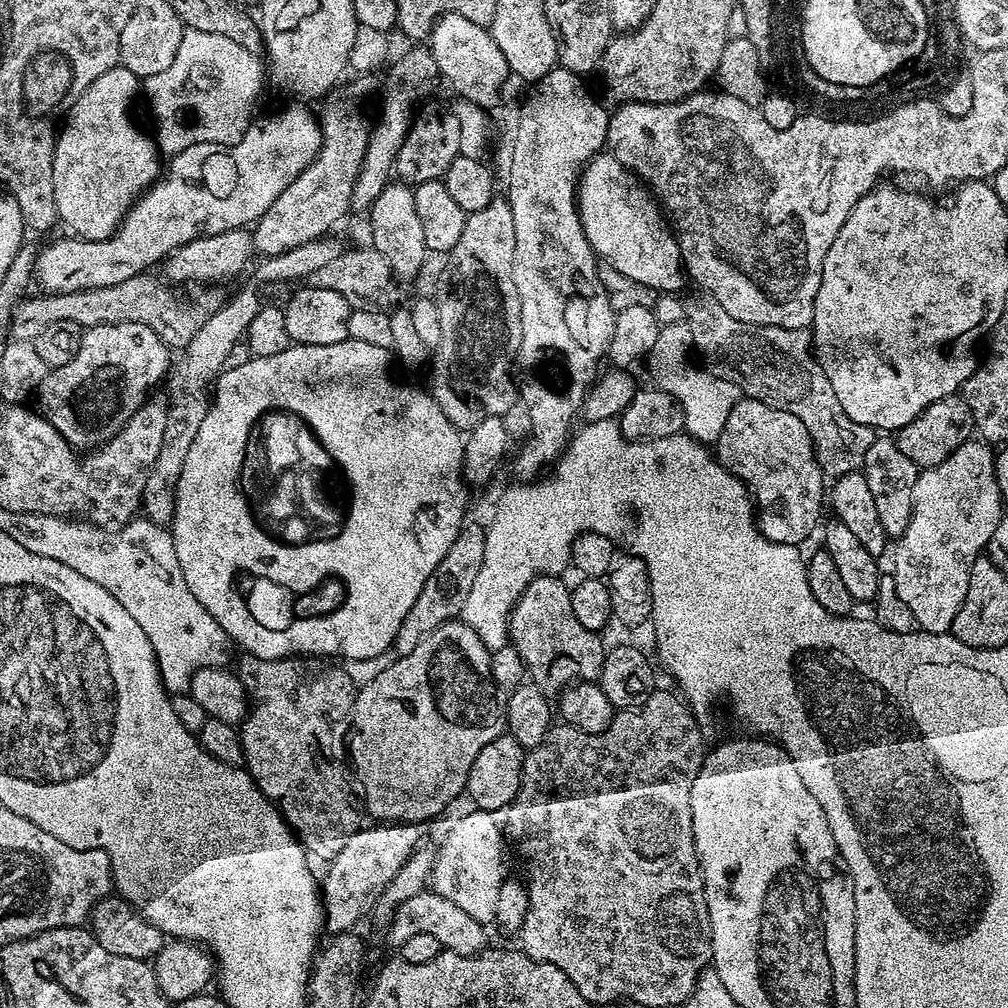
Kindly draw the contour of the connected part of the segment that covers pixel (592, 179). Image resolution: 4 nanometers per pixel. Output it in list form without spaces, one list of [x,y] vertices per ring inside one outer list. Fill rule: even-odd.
[[[610,154],[594,157],[581,175],[578,203],[586,238],[603,263],[622,270],[622,274],[642,282],[657,294],[680,292],[684,280],[686,284],[680,241],[676,239],[661,205],[635,172],[622,166],[622,162]]]

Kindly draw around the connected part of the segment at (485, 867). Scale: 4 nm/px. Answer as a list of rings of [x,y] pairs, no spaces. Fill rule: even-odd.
[[[471,810],[444,836],[436,852],[436,861],[430,881],[431,891],[450,898],[470,918],[488,922],[494,916],[494,883],[492,884],[492,848],[506,844],[497,813]]]

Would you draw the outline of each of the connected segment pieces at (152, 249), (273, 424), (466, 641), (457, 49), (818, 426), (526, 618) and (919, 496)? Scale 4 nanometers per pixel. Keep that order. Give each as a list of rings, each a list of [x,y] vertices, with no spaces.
[[[303,103],[292,104],[289,108],[284,108],[281,112],[272,112],[269,116],[261,118],[257,124],[252,124],[248,129],[243,129],[244,137],[237,144],[222,143],[214,144],[212,142],[202,142],[190,146],[186,150],[175,153],[171,157],[172,160],[167,161],[166,167],[163,169],[162,175],[147,192],[141,195],[140,199],[128,209],[124,219],[120,221],[116,227],[116,233],[112,236],[107,236],[105,240],[81,240],[79,238],[68,238],[72,240],[56,240],[53,244],[46,248],[41,247],[36,254],[36,271],[35,283],[41,284],[41,289],[44,292],[81,292],[87,288],[101,288],[102,286],[118,286],[118,282],[126,282],[126,278],[134,278],[141,274],[147,273],[156,263],[167,261],[169,257],[175,253],[177,248],[183,244],[188,244],[192,240],[196,240],[200,236],[209,236],[210,234],[222,234],[226,230],[234,230],[245,226],[255,225],[262,214],[266,214],[266,210],[270,210],[270,206],[274,206],[274,198],[278,198],[278,194],[282,194],[282,190],[286,190],[286,186],[290,186],[290,182],[294,182],[294,178],[298,178],[298,174],[302,174],[302,170],[306,170],[306,166],[312,164],[312,160],[316,157],[316,148],[314,147],[314,133],[317,131],[318,124],[314,119],[314,112],[311,112]]]
[[[351,338],[342,342],[334,342],[330,346],[310,346],[309,344],[293,344],[292,347],[282,350],[282,354],[270,354],[270,358],[252,356],[248,362],[234,370],[224,370],[214,381],[214,391],[210,396],[210,403],[206,410],[206,418],[202,418],[202,426],[198,426],[198,435],[194,443],[186,453],[186,462],[182,466],[182,475],[178,478],[176,487],[176,505],[174,506],[174,518],[170,525],[170,531],[174,538],[174,550],[178,554],[178,566],[182,566],[182,578],[186,578],[186,586],[190,586],[190,594],[206,606],[206,610],[222,626],[222,630],[228,635],[233,645],[241,644],[243,651],[250,656],[257,656],[263,660],[282,660],[285,656],[299,657],[307,654],[312,658],[339,658],[341,661],[357,660],[358,658],[374,658],[378,654],[388,652],[392,648],[394,638],[398,634],[398,626],[402,626],[402,618],[410,614],[410,606],[414,606],[414,598],[422,594],[422,586],[426,586],[426,578],[434,574],[438,562],[446,558],[446,550],[458,538],[458,530],[466,522],[464,511],[468,508],[468,492],[466,481],[462,475],[464,470],[464,440],[461,429],[455,428],[442,414],[438,402],[427,392],[419,392],[408,384],[399,384],[392,377],[388,369],[389,349],[382,346],[370,346],[370,342],[358,342]]]
[[[463,619],[448,620],[442,626],[438,626],[410,654],[393,659],[392,665],[382,670],[374,682],[363,685],[356,693],[356,700],[352,704],[350,717],[350,732],[352,728],[352,740],[350,736],[350,768],[360,779],[359,791],[362,793],[362,804],[376,822],[399,822],[405,826],[416,826],[419,820],[432,820],[439,812],[444,812],[468,787],[468,775],[470,766],[474,766],[474,758],[478,758],[478,750],[486,746],[486,742],[494,742],[494,738],[505,735],[508,719],[504,713],[506,707],[501,693],[492,681],[492,652],[480,641],[478,634]]]
[[[446,12],[433,24],[430,47],[441,77],[448,79],[465,96],[465,101],[489,106],[499,98],[500,87],[510,79],[508,62],[502,50],[498,50],[498,42],[494,42],[491,31],[470,22],[470,18],[462,18],[462,14]]]
[[[703,290],[697,293],[683,301],[684,320],[703,367],[718,378],[726,378],[726,382],[734,382],[747,399],[766,402],[766,406],[794,414],[810,434],[816,461],[825,477],[845,476],[863,469],[866,450],[875,442],[877,429],[854,422],[842,410],[830,378],[826,378],[816,359],[811,331],[738,322],[738,318],[730,318],[722,310],[718,298]]]
[[[556,574],[535,576],[526,590],[522,590],[518,602],[508,614],[508,638],[522,658],[527,679],[549,694],[559,694],[570,684],[599,681],[606,651],[606,644],[600,641],[601,633],[586,630],[586,626],[578,622],[578,617],[574,614],[572,588],[564,585],[560,579]]]
[[[983,439],[968,440],[958,446],[958,450],[954,450],[946,462],[938,462],[938,466],[925,468],[917,475],[910,526],[906,526],[903,536],[895,541],[896,557],[892,560],[890,572],[896,577],[898,598],[910,606],[919,631],[951,633],[954,614],[958,614],[970,586],[974,562],[981,559],[994,530],[998,530],[998,522],[1005,514],[1006,502],[1000,497],[1000,487],[996,481],[994,448]]]

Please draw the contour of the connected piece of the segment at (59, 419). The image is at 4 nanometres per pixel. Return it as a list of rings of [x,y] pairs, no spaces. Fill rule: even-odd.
[[[118,322],[86,328],[78,354],[66,366],[51,369],[41,382],[38,411],[73,448],[95,450],[119,434],[130,417],[143,408],[151,388],[167,377],[168,355],[168,345],[145,324]]]

